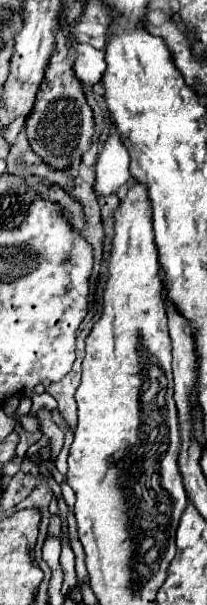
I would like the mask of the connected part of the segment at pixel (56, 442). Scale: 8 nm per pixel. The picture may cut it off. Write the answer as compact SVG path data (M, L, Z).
M40 410L36 416L38 416L38 420L40 420L40 430L50 438L52 460L56 460L56 456L60 454L62 444L64 444L64 432L50 420L50 410Z

